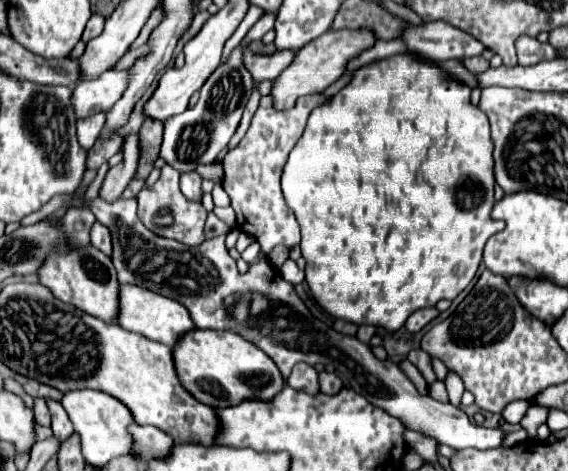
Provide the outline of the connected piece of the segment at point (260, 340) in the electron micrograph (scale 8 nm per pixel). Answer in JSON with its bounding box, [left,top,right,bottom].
[87,198,505,450]

